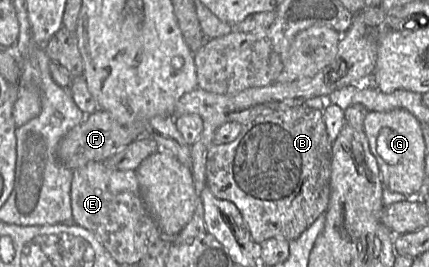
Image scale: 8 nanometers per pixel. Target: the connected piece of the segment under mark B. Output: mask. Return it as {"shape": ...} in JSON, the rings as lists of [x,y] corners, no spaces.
{"shape":[[[304,103],[296,105],[280,105],[273,111],[265,111],[250,122],[243,124],[237,138],[227,144],[213,143],[206,156],[206,186],[219,199],[227,200],[236,205],[245,221],[251,239],[261,244],[270,238],[284,238],[287,241],[297,239],[323,213],[326,213],[330,199],[332,142],[329,140],[323,119],[323,110],[314,109]]]}

